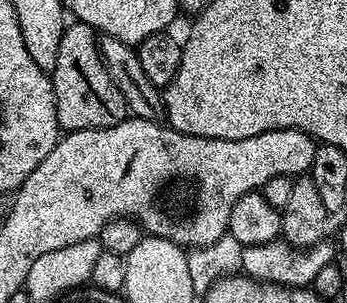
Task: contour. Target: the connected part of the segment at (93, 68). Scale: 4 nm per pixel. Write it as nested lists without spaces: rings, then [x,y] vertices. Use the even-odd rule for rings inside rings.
[[[71,22],[60,37],[60,53],[52,72],[58,126],[63,132],[111,127],[128,118],[125,99],[101,57],[99,36],[87,23]]]

